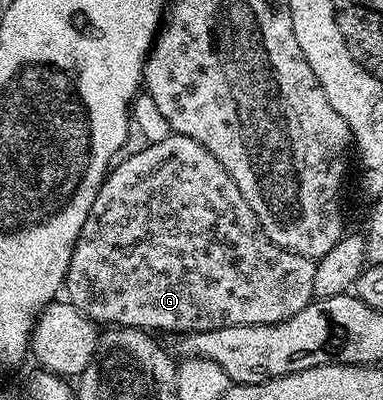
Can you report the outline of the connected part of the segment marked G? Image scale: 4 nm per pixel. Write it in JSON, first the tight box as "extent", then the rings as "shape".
{"extent":[63,132,316,335],"shape":[[[170,132],[167,139],[159,139],[159,143],[148,143],[144,148],[135,150],[130,157],[122,156],[110,168],[104,183],[99,187],[99,195],[95,195],[95,203],[91,203],[91,215],[87,215],[87,223],[83,223],[83,231],[79,231],[79,239],[75,243],[75,251],[71,255],[71,263],[65,276],[63,293],[69,304],[74,305],[89,320],[105,327],[144,329],[156,331],[158,334],[184,335],[215,331],[219,327],[283,323],[283,319],[291,319],[291,315],[299,315],[299,311],[303,311],[303,307],[307,307],[310,301],[314,300],[316,260],[287,251],[268,237],[255,211],[251,211],[247,199],[243,199],[243,191],[235,187],[235,179],[231,179],[231,175],[223,171],[223,163],[219,163],[219,159],[215,159],[215,155],[211,155],[211,151],[203,147],[203,143],[195,143],[195,139],[187,135]]]}

